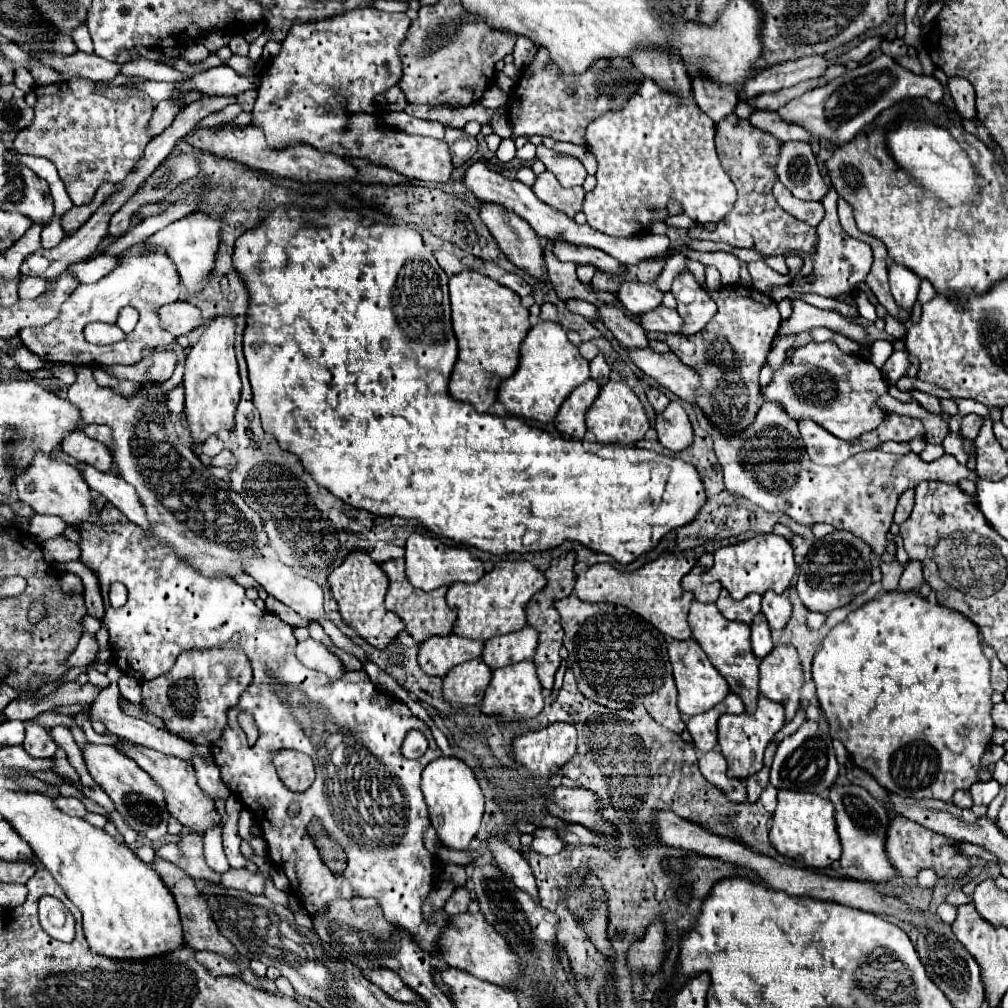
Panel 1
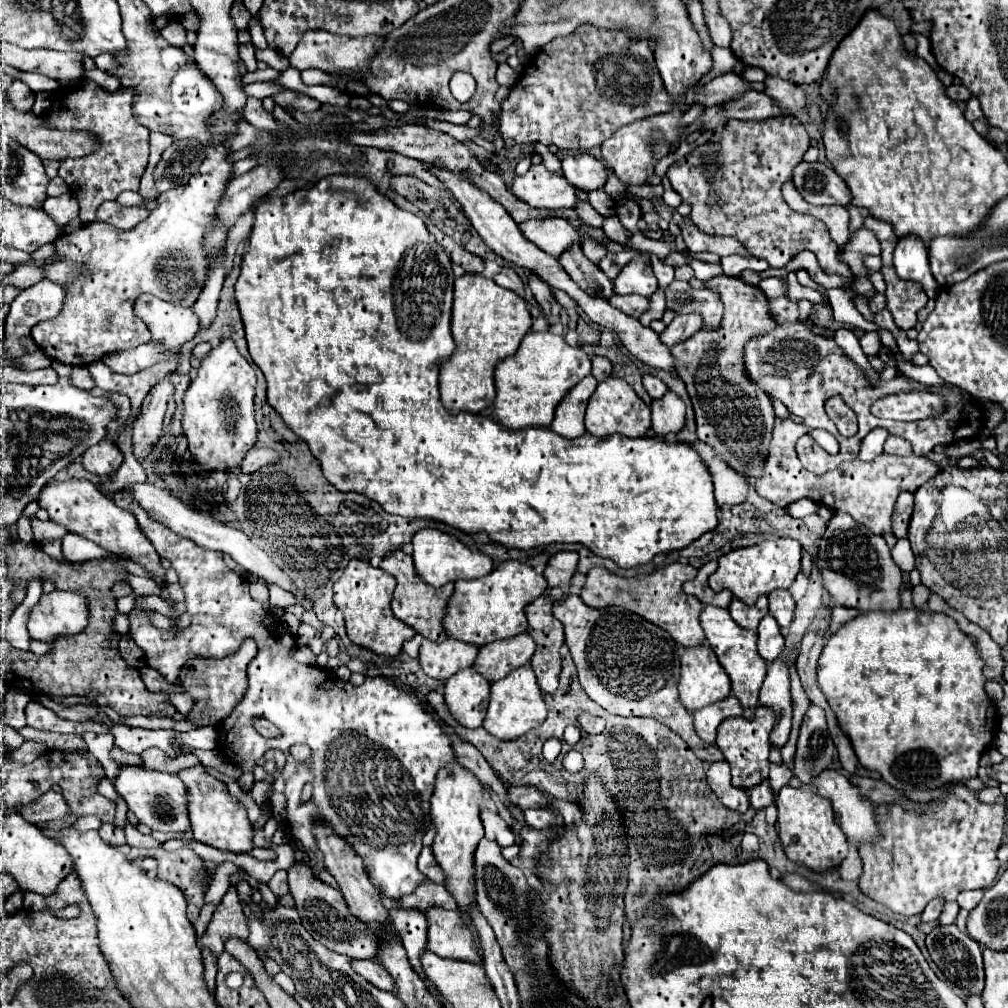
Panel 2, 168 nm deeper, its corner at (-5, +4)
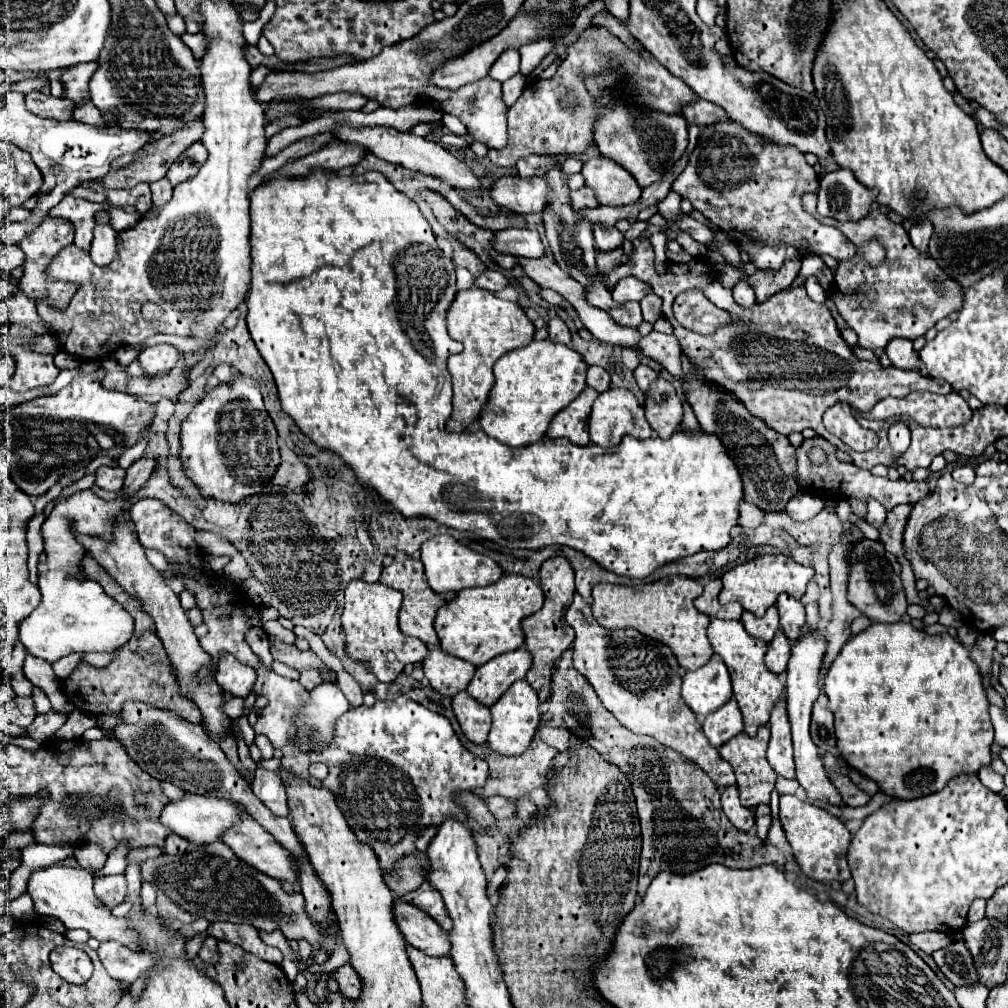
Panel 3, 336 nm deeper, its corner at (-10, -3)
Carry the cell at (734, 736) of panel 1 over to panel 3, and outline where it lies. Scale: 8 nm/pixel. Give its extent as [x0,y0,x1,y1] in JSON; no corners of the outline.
[720,726,776,808]

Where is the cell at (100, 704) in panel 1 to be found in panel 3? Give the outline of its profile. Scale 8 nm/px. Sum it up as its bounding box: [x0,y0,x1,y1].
[26,710,66,742]

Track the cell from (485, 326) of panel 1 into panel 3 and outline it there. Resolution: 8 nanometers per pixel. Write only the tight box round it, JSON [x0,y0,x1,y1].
[446,288,536,432]

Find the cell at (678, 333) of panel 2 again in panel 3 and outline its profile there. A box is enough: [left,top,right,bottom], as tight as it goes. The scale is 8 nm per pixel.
[640,330,684,378]

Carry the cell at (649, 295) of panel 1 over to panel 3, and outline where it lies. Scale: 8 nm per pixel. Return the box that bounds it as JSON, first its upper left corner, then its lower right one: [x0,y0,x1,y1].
[612,276,652,302]

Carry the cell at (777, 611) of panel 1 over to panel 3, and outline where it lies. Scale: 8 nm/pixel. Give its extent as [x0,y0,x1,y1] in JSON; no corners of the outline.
[776,594,804,640]

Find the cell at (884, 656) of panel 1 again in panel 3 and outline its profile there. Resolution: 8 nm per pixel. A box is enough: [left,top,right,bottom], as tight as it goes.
[824,622,994,800]

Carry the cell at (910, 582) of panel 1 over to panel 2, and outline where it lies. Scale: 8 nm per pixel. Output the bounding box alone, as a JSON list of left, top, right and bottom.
[913,583,931,607]

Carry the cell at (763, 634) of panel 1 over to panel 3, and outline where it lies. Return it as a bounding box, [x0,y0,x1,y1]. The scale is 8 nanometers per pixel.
[766,630,792,674]

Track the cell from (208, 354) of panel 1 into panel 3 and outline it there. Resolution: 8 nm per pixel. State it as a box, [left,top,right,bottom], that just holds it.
[180,374,280,502]

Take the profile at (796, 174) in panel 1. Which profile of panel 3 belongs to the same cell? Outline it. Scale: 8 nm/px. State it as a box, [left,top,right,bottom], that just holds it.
[818,170,876,220]

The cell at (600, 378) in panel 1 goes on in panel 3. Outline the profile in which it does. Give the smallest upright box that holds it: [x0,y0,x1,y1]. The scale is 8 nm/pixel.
[586,366,610,392]

